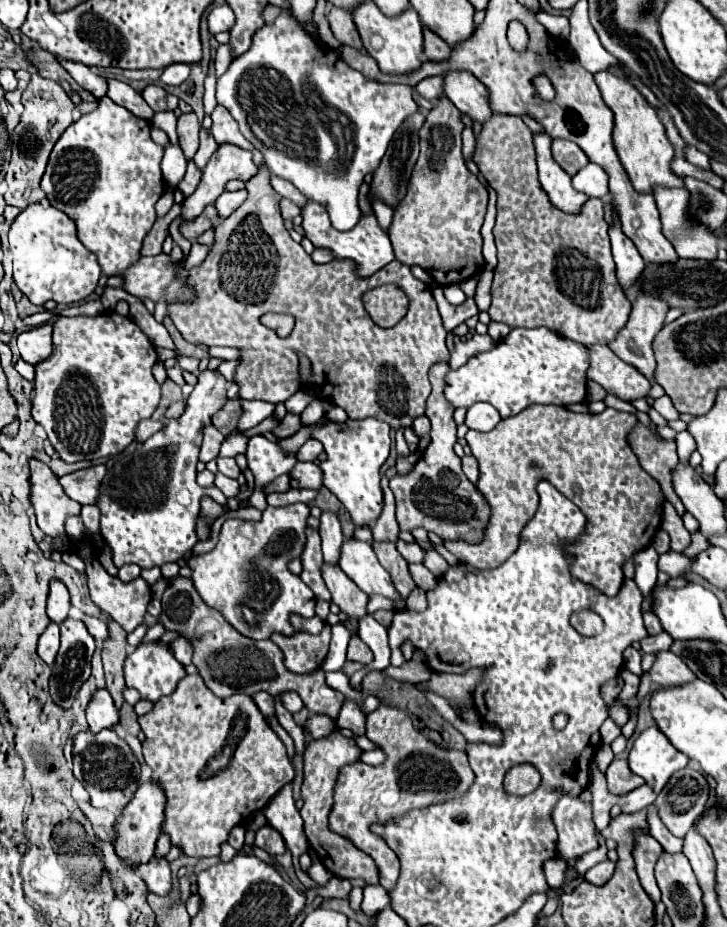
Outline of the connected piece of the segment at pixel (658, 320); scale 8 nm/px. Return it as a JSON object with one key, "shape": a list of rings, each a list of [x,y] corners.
{"shape":[[[638,294],[634,306],[632,306],[632,314],[630,314],[630,320],[626,324],[624,330],[620,330],[618,338],[614,342],[610,342],[610,350],[620,358],[624,360],[626,364],[632,364],[634,368],[638,368],[644,376],[648,376],[650,384],[652,384],[652,390],[650,390],[650,396],[652,398],[658,398],[662,396],[662,386],[654,380],[654,368],[656,368],[656,360],[654,360],[654,354],[652,354],[652,340],[654,336],[658,334],[658,328],[664,326],[664,316],[668,312],[668,304],[664,300],[658,300],[654,296],[648,296],[648,294]]]}

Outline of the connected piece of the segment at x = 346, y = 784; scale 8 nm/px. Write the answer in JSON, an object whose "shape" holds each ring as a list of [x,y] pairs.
{"shape":[[[382,702],[382,706],[368,714],[366,736],[380,744],[386,752],[386,762],[380,766],[350,764],[340,770],[338,784],[334,790],[334,808],[330,812],[330,828],[346,838],[350,838],[360,850],[370,854],[380,868],[380,884],[390,892],[398,880],[400,864],[392,848],[382,840],[382,836],[370,830],[372,824],[390,824],[390,820],[404,816],[414,808],[428,808],[428,804],[442,804],[464,796],[474,784],[472,768],[464,752],[442,750],[432,744],[426,736],[414,730],[410,718]]]}

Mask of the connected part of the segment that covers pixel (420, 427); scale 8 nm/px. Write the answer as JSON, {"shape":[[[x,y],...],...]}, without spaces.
{"shape":[[[426,416],[416,418],[416,420],[414,420],[414,424],[412,424],[412,430],[414,430],[414,434],[416,434],[418,438],[422,438],[422,436],[430,434],[430,420],[428,420]]]}

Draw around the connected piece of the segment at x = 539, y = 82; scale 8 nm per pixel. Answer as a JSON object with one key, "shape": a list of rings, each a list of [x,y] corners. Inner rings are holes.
{"shape":[[[546,74],[534,76],[532,84],[534,84],[534,90],[538,92],[538,96],[542,96],[542,100],[546,100],[546,102],[554,100],[556,92],[554,92],[554,86],[552,86],[552,82],[550,82],[550,78]]]}

